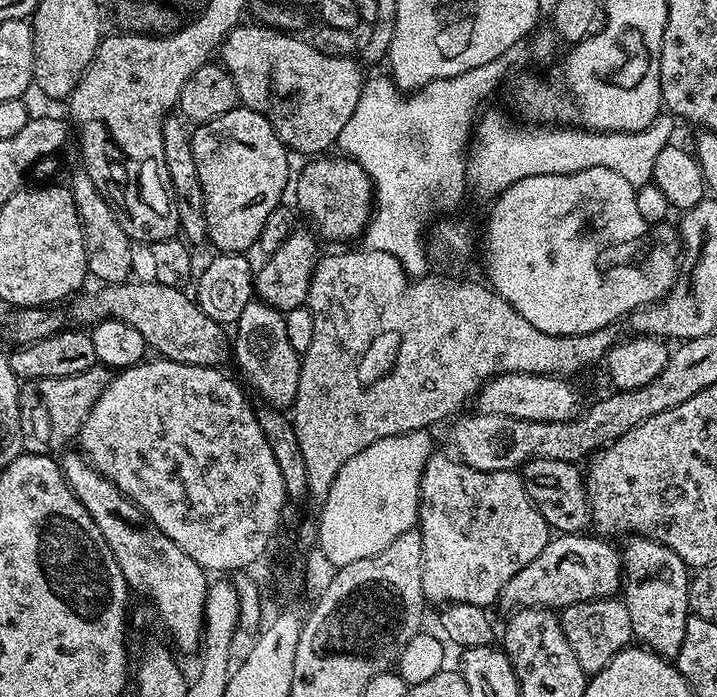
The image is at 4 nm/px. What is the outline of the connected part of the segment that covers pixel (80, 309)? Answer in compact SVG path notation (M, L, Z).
M140 280L137 284L105 284L97 287L97 292L85 291L77 295L67 305L71 323L91 326L99 320L121 320L142 334L145 345L151 351L153 348L157 357L207 368L223 365L223 360L230 356L230 340L224 337L222 325L204 313L189 293L187 296L187 291L148 280Z

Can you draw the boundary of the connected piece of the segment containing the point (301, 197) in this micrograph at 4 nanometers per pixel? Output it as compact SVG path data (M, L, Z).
M321 154L309 159L308 164L300 172L300 177L295 177L294 192L296 188L296 200L300 203L300 208L312 219L311 227L315 229L321 237L328 240L352 240L363 237L364 229L368 226L368 221L372 218L374 207L374 193L372 190L372 179L362 170L362 166L357 160L349 160L343 154Z

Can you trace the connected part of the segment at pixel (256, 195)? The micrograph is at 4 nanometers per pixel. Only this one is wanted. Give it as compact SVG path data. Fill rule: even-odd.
M243 106L231 108L226 114L199 125L191 133L191 138L194 162L198 166L198 178L206 194L207 239L212 240L213 246L221 253L247 253L249 251L247 248L251 244L253 247L259 241L262 226L266 226L266 218L270 218L270 210L274 210L282 203L287 188L289 191L289 149L284 147L265 116Z

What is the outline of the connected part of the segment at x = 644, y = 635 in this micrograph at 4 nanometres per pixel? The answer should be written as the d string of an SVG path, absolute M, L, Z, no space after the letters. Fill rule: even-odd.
M633 535L628 542L629 544L622 548L622 599L626 610L630 610L632 635L638 638L639 643L646 646L649 652L674 658L678 650L682 650L682 642L686 638L686 622L690 615L690 569L682 562L682 558L678 558L678 554L674 554L674 550L670 550L670 546L662 546L662 542L638 535Z

